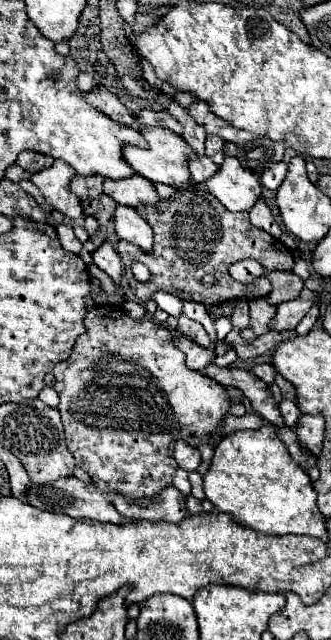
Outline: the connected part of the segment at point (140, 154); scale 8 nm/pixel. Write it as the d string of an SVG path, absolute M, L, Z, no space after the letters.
M151 127L151 129L143 129L141 135L147 139L149 143L149 149L139 149L139 147L131 147L127 145L123 149L123 155L127 159L129 165L133 165L133 169L149 179L151 183L165 183L165 185L171 185L171 187L183 187L189 183L191 179L191 173L189 173L189 157L197 157L193 153L193 149L189 149L189 143L183 141L183 137L175 135L173 131L169 129L163 129L163 127Z

